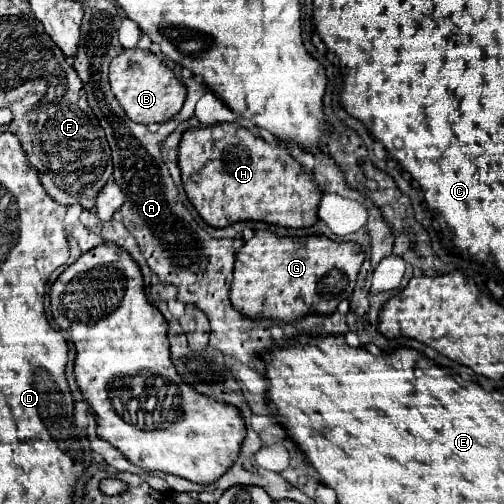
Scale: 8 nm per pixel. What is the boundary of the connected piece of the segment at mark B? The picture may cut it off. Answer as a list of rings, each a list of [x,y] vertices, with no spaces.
[[[126,49],[112,59],[110,85],[126,115],[142,125],[170,121],[182,109],[186,99],[186,87],[176,79],[172,69],[168,69],[158,55],[144,49]]]

